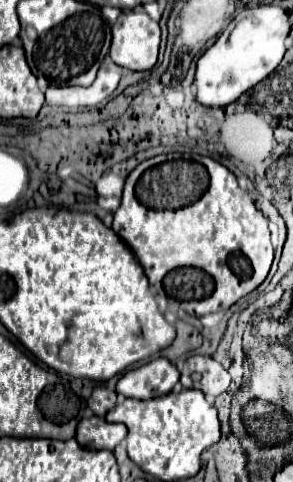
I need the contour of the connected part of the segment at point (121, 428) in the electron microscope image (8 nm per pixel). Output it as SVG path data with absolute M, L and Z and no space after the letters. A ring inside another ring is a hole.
M103 417L83 419L77 427L77 443L83 449L109 449L113 451L127 435L127 427L121 423L107 423Z

